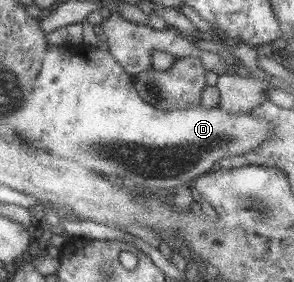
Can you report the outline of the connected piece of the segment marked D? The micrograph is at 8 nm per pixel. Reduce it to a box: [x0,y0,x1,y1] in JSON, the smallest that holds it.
[17,44,271,192]

